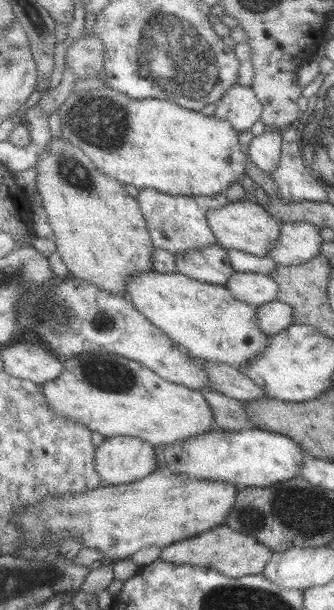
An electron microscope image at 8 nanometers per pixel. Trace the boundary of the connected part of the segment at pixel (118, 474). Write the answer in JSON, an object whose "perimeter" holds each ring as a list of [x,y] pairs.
{"perimeter":[[[133,436],[107,437],[98,447],[96,463],[107,485],[129,484],[158,470],[158,453],[153,444]]]}

